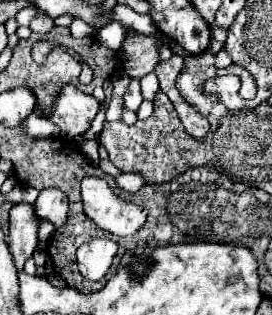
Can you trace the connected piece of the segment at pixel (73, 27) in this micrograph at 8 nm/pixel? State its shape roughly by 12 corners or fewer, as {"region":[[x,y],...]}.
{"region":[[77,17],[69,28],[74,38],[93,35],[93,28]]}

